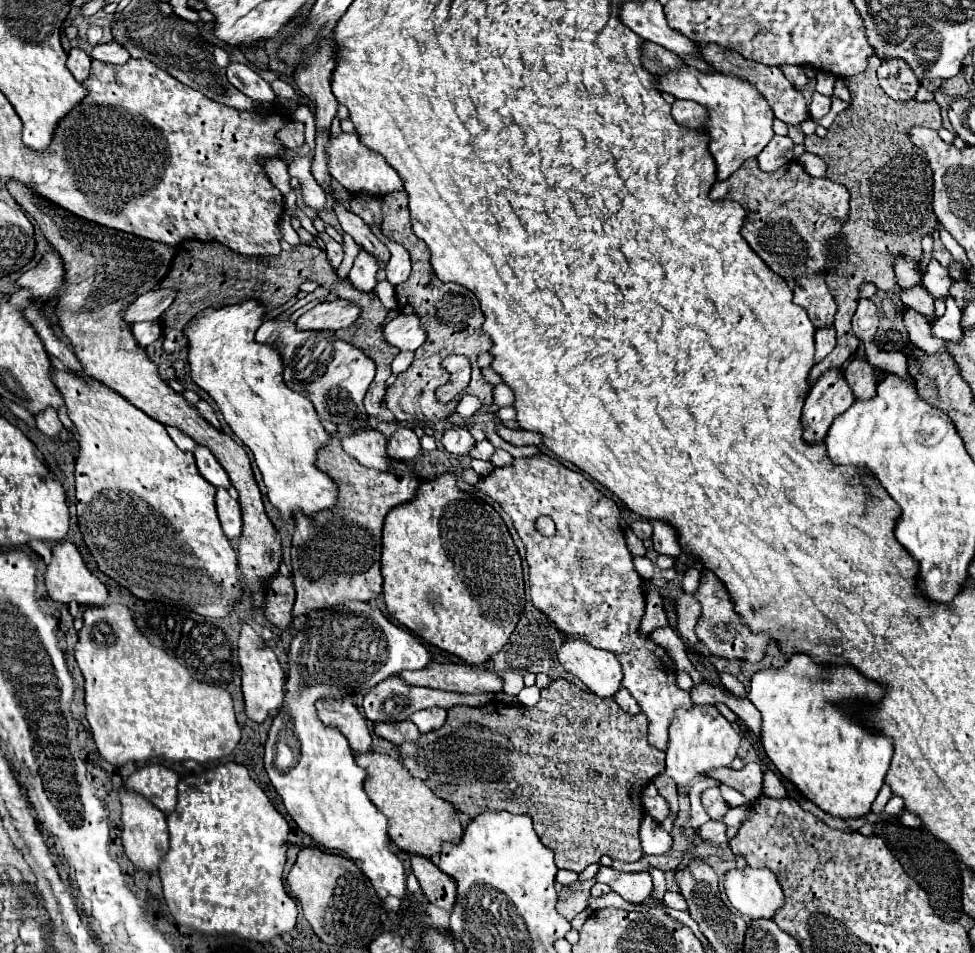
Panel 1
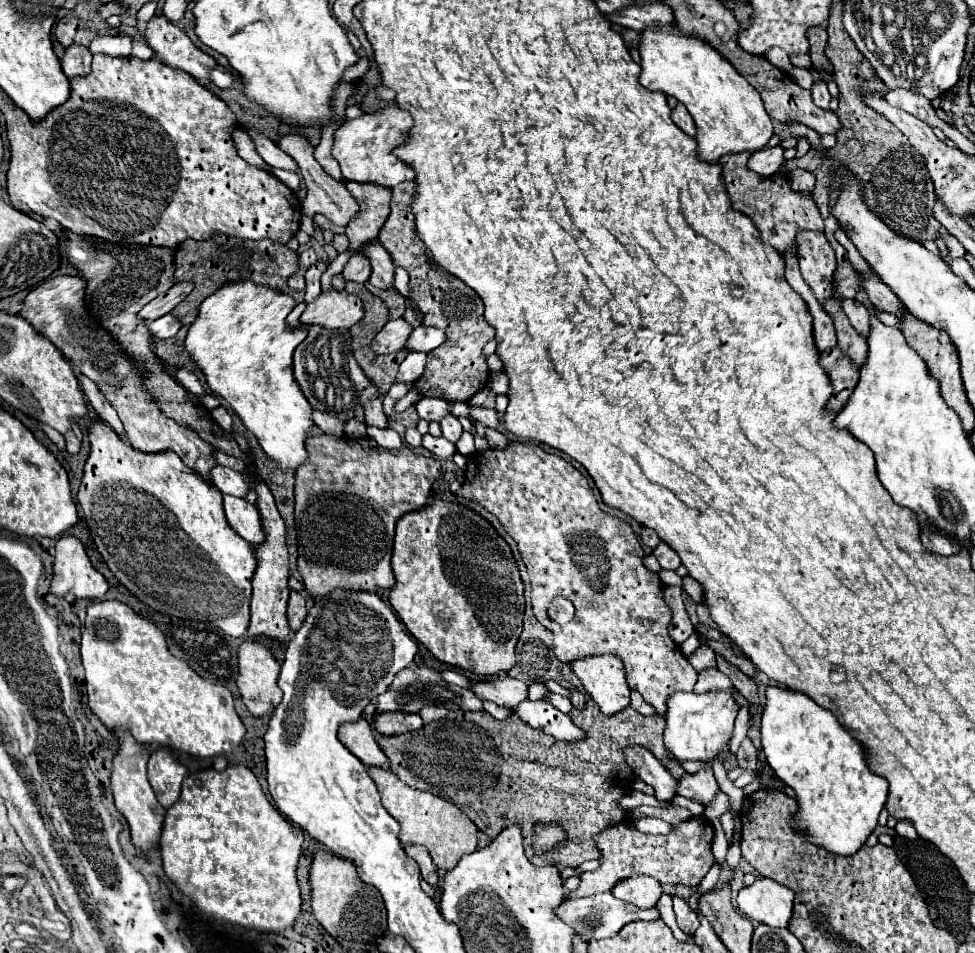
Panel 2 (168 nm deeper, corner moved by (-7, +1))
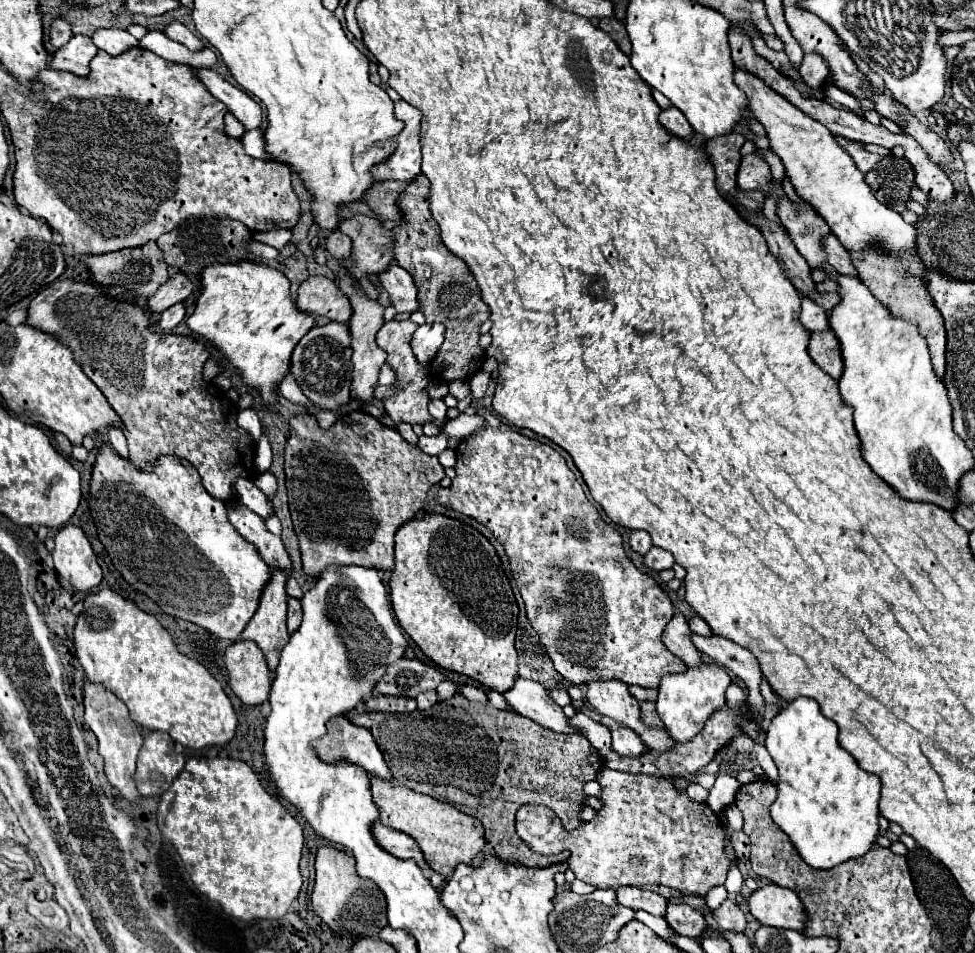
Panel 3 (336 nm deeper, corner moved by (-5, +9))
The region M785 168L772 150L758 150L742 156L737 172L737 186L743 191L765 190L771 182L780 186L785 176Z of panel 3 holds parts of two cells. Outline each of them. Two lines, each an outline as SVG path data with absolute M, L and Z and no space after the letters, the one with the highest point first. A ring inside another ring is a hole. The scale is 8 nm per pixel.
M758 150L759 155L763 156L766 163L768 163L771 171L772 182L776 186L780 186L785 174L785 168L781 162L781 158L778 157L772 150Z
M759 152L742 156L737 172L737 186L743 191L765 190L771 182L770 167Z

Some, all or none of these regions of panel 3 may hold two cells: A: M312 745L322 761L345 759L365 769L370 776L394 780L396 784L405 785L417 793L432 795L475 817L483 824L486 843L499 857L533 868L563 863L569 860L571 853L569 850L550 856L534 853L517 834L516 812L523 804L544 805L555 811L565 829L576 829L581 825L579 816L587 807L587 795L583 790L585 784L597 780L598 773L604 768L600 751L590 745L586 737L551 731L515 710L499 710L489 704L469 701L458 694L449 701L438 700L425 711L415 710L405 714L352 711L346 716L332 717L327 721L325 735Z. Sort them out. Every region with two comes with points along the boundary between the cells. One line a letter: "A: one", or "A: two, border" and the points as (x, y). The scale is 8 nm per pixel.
A: two, border (346, 715), (355, 724), (363, 726), (372, 734), (392, 779)

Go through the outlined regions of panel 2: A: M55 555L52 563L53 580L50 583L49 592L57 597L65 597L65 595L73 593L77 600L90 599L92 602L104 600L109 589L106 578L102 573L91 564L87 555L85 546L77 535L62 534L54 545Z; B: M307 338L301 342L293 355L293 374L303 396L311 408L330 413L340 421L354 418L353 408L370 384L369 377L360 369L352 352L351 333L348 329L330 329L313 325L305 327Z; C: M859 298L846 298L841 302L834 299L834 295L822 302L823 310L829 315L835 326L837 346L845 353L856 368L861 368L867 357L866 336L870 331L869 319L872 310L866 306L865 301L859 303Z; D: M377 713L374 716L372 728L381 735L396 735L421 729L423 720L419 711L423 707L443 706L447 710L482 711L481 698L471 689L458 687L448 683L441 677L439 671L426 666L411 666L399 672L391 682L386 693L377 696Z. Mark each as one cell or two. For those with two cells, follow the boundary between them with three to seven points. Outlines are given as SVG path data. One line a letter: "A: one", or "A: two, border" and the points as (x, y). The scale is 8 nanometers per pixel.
A: one
B: one
C: two, border (840, 302), (840, 308), (849, 323), (860, 334), (865, 336)
D: two, border (377, 712), (399, 711), (418, 713)

